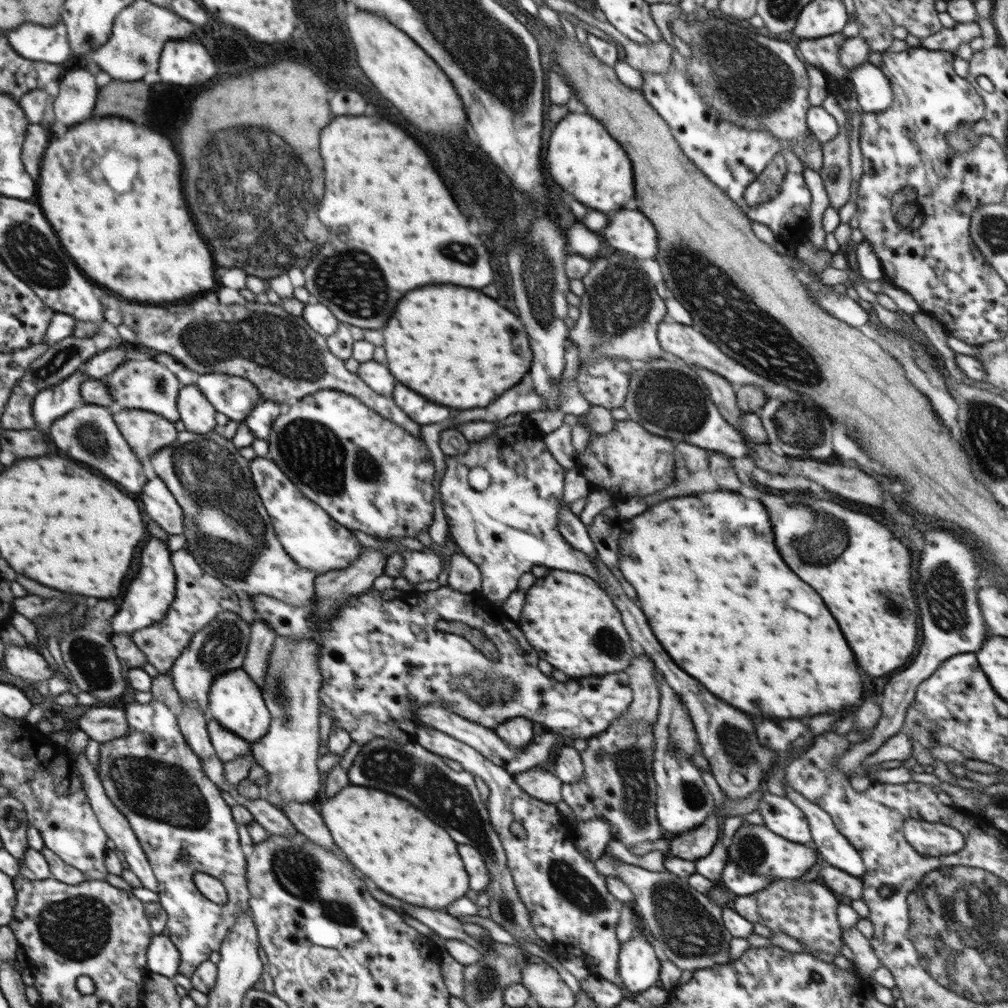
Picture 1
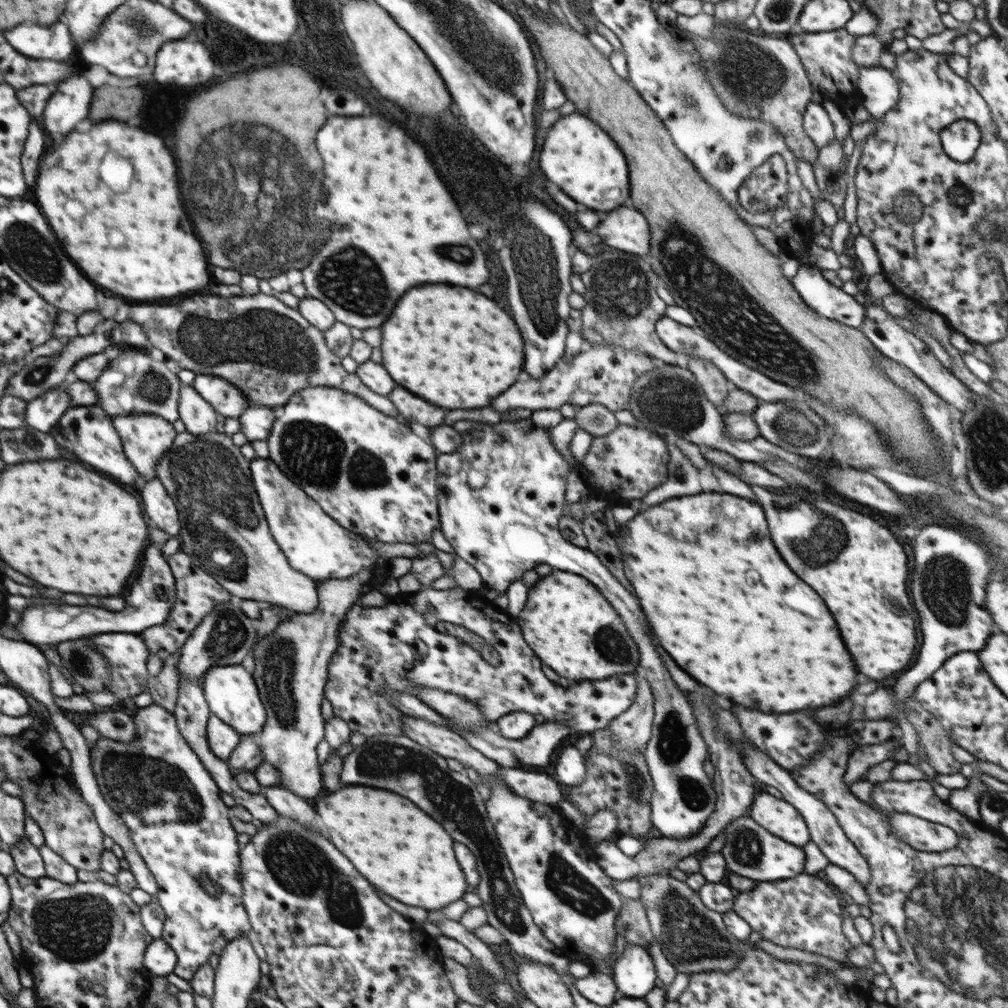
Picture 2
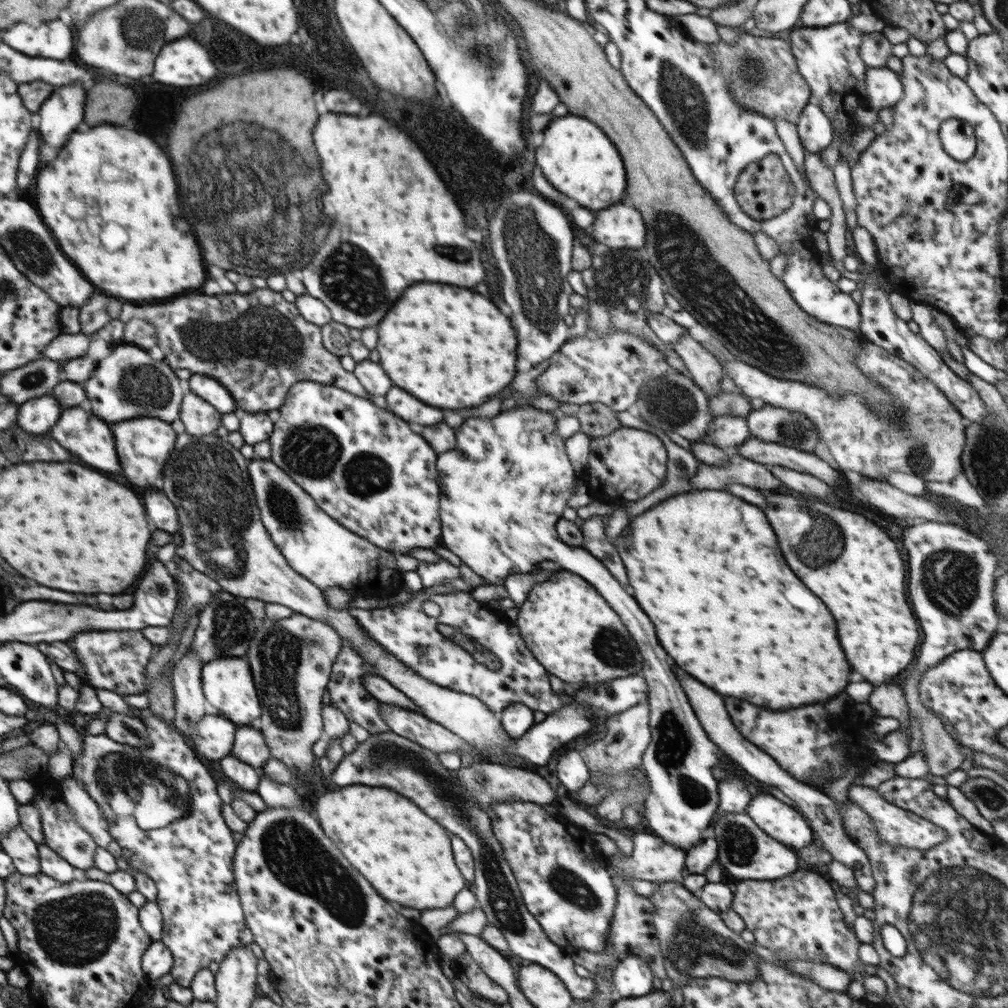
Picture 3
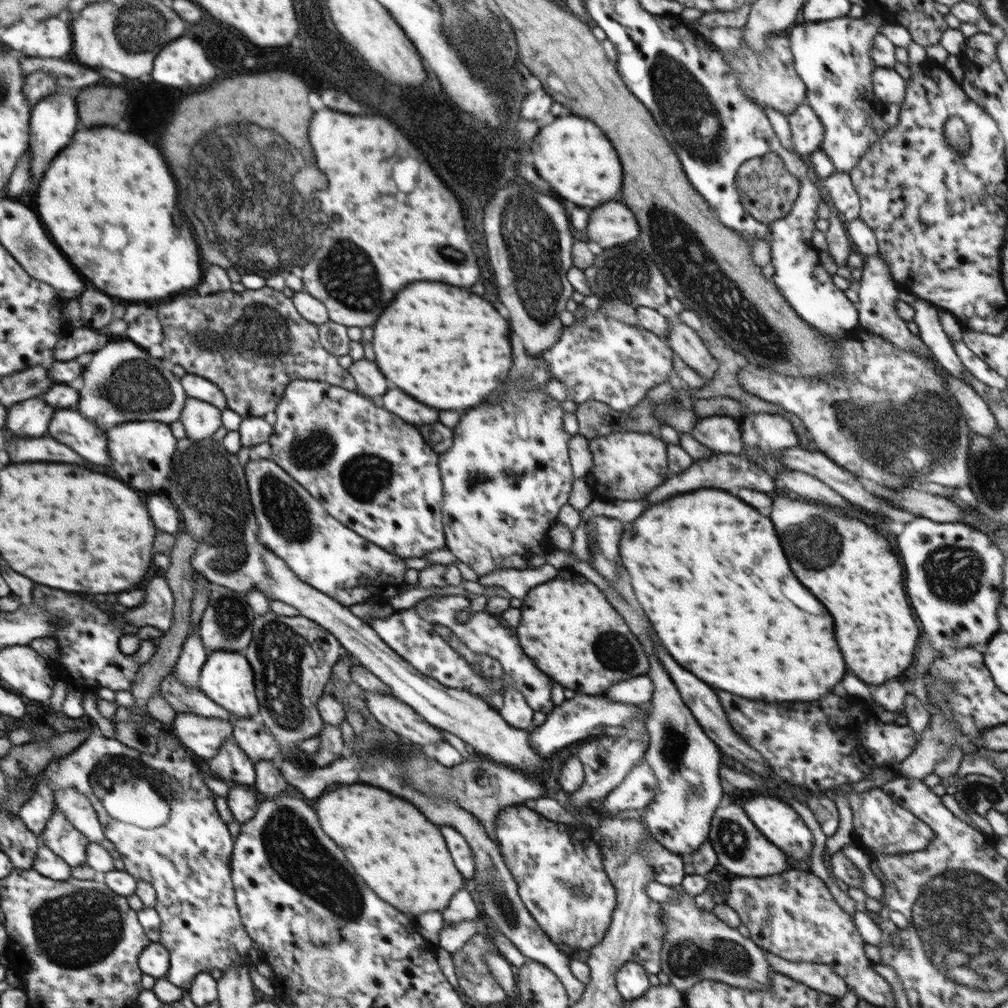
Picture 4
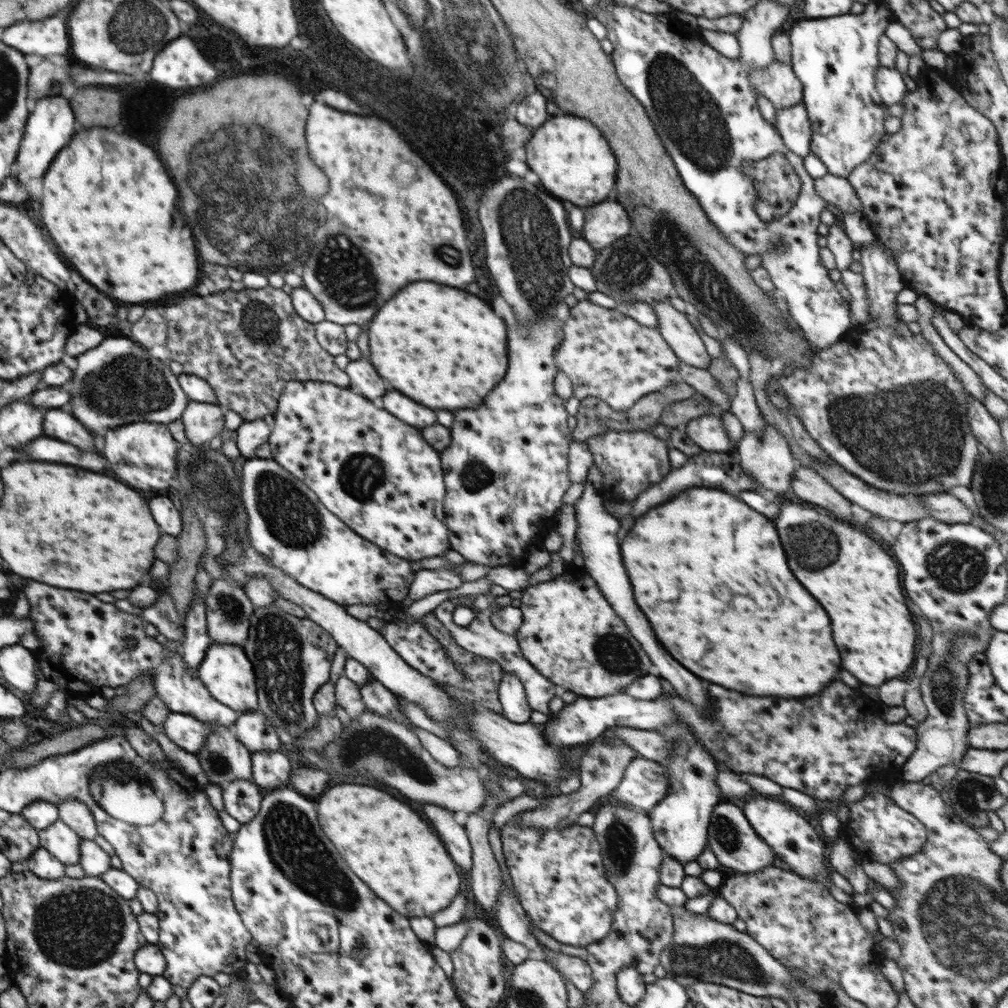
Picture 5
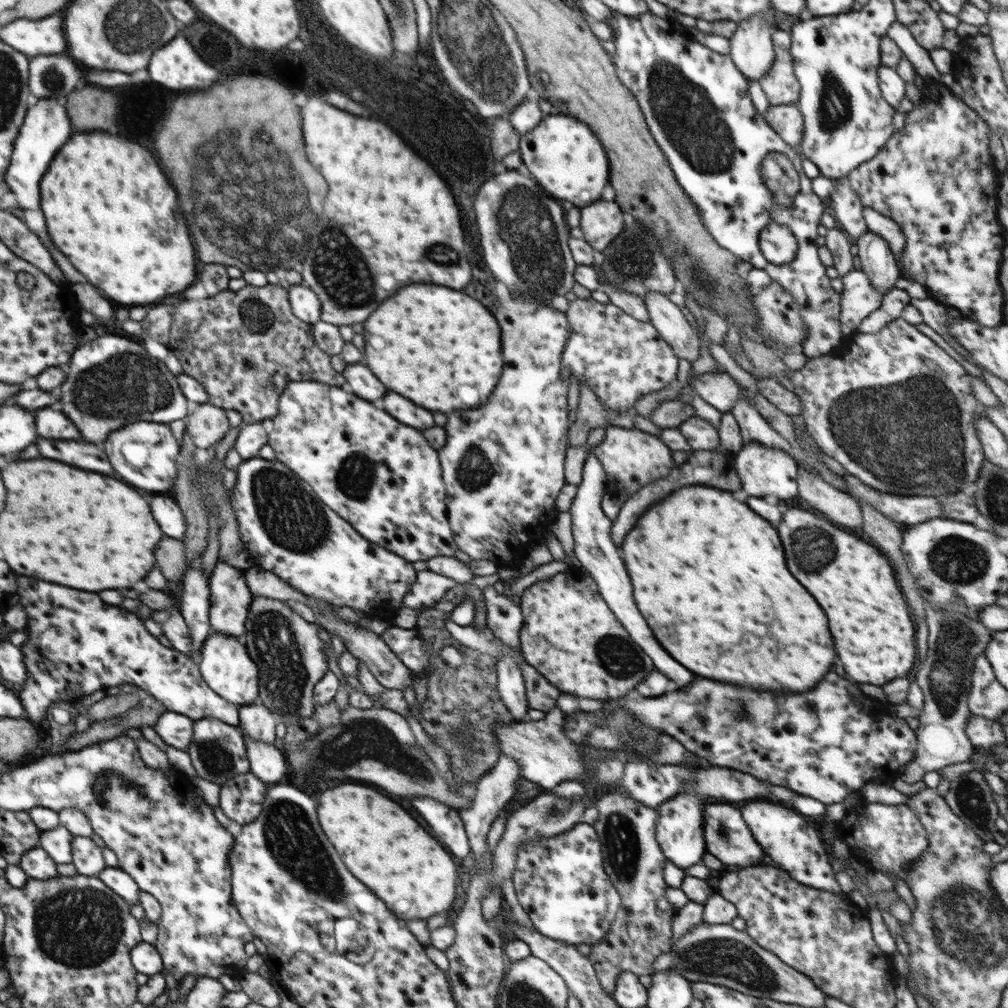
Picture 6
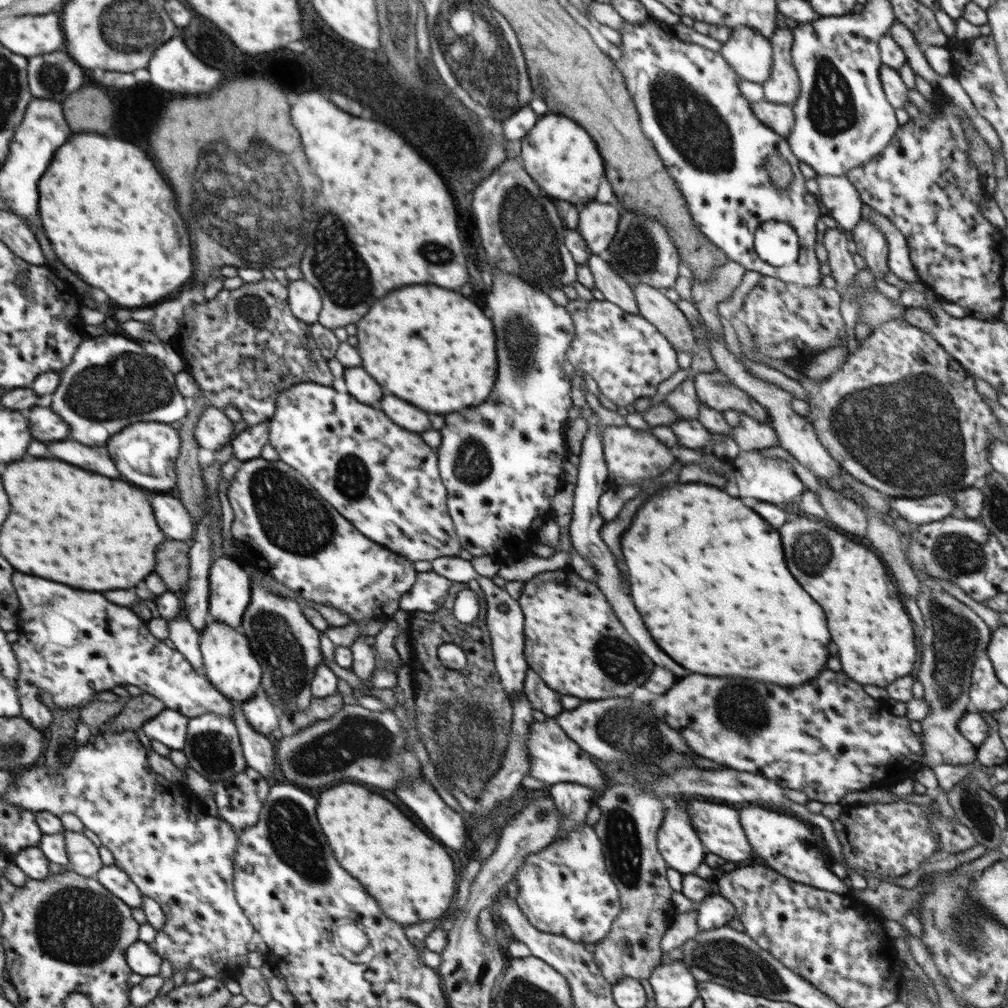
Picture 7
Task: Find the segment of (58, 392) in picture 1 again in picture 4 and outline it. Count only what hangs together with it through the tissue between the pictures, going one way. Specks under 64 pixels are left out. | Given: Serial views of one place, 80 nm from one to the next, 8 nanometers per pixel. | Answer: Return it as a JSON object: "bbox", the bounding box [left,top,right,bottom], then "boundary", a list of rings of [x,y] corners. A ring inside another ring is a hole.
{"bbox":[4,397,56,438],"boundary":[[[40,397],[13,404],[9,407],[4,430],[6,434],[36,438],[48,432],[48,424],[56,409]]]}

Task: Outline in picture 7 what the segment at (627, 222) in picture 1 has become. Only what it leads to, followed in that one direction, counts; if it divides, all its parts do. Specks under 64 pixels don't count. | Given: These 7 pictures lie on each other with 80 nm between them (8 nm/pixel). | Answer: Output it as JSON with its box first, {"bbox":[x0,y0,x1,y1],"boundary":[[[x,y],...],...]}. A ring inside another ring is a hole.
{"bbox":[577,202,621,254],"boundary":[[[590,202],[579,212],[577,231],[590,247],[592,254],[606,250],[617,233],[621,213],[612,205]]]}

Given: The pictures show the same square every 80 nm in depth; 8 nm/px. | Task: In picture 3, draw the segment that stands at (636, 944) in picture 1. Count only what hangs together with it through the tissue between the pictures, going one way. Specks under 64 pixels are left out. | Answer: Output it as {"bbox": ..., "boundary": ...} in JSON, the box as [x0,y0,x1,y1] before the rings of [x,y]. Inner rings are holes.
{"bbox":[611,956,652,998],"boundary":[[[625,956],[613,968],[611,983],[619,998],[644,996],[651,992],[652,969],[640,956]]]}

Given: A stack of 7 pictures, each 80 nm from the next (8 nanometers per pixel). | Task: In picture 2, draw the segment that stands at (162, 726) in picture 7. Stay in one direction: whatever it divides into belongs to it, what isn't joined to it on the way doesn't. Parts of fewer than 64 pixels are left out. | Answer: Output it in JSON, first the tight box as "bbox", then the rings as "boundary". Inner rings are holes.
{"bbox":[206,714,241,761],"boundary":[[[212,714],[207,722],[206,734],[210,750],[223,761],[230,758],[231,752],[236,750],[241,737],[241,734],[224,720]]]}

